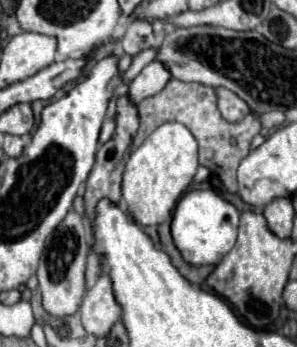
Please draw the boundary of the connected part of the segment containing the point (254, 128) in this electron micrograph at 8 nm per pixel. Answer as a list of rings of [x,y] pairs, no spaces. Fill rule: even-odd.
[[[172,79],[160,93],[140,101],[138,113],[140,113],[140,129],[134,137],[134,147],[138,147],[162,123],[178,121],[178,123],[186,125],[198,139],[200,165],[206,165],[214,175],[218,175],[230,193],[238,191],[236,169],[238,169],[240,161],[250,153],[252,137],[258,135],[262,129],[260,119],[254,113],[248,113],[248,117],[244,117],[244,121],[234,121],[234,123],[224,121],[224,117],[220,117],[218,105],[216,105],[216,89],[212,89],[208,85],[184,83],[184,81],[176,81],[176,79]]]

